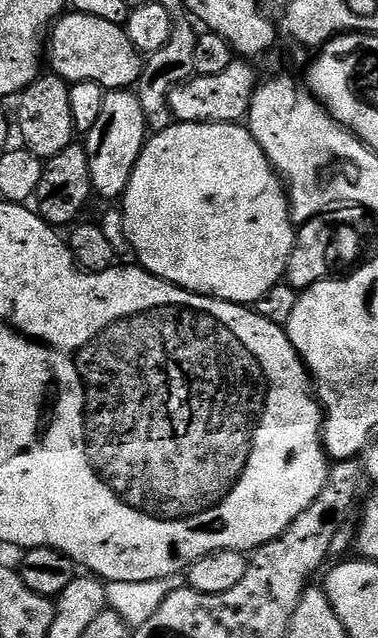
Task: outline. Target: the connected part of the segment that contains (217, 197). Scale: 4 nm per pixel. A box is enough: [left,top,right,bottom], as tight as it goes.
[121,122,297,305]

